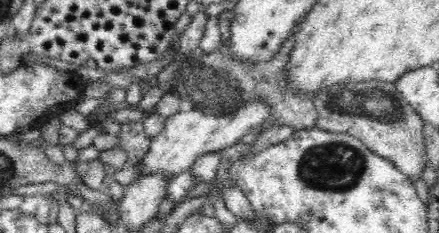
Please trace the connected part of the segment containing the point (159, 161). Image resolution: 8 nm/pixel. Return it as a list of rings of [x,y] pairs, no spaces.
[[[252,100],[250,104],[244,104],[242,108],[225,115],[210,115],[194,108],[180,110],[169,116],[160,133],[151,138],[148,152],[138,162],[141,166],[139,176],[165,174],[173,177],[188,171],[199,156],[234,146],[242,136],[261,125],[270,115],[271,108],[263,100]]]

